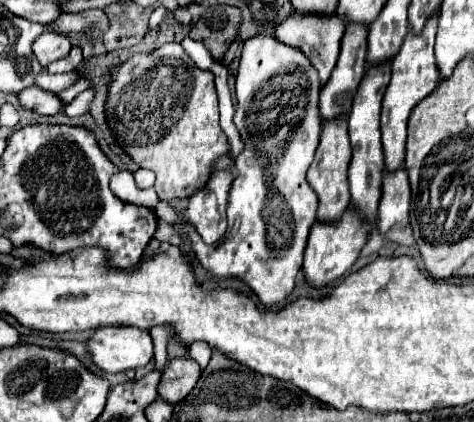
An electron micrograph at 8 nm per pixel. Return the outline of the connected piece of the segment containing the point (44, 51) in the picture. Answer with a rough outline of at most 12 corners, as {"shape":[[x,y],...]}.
{"shape":[[56,33],[40,35],[32,51],[48,67],[72,49],[70,39]]}

